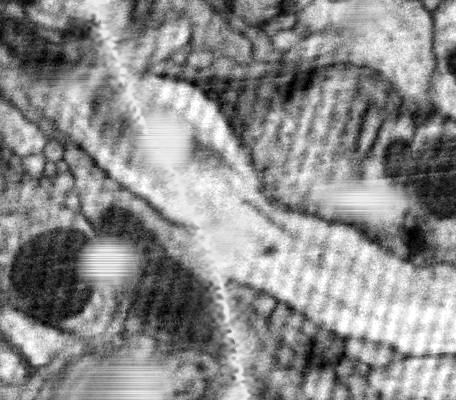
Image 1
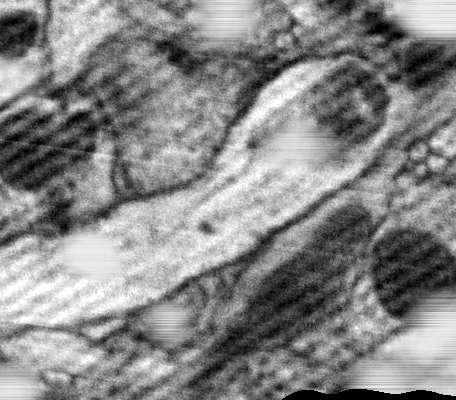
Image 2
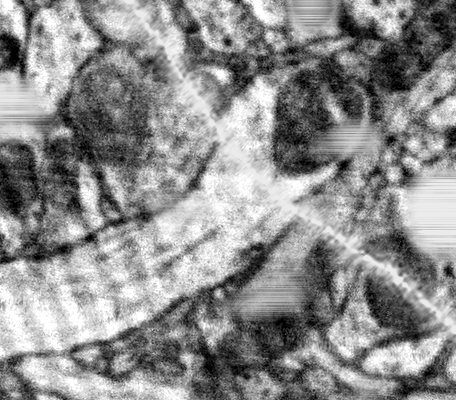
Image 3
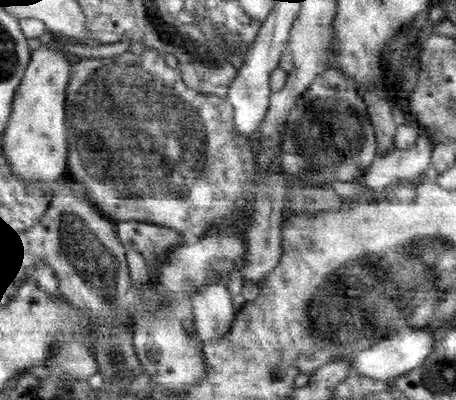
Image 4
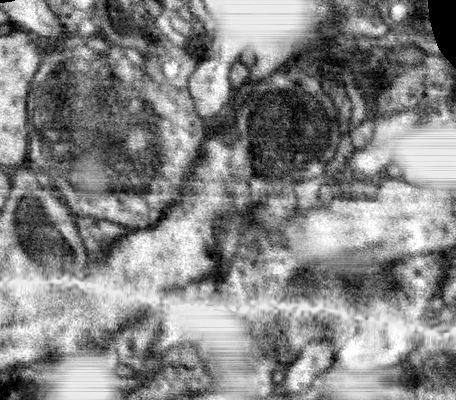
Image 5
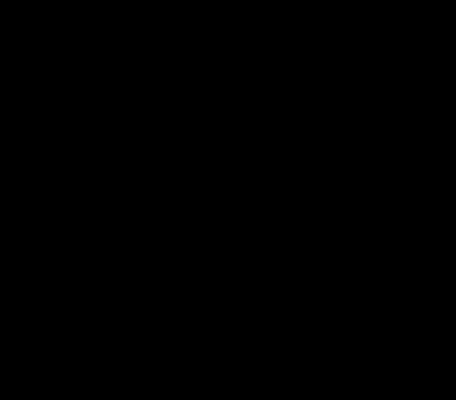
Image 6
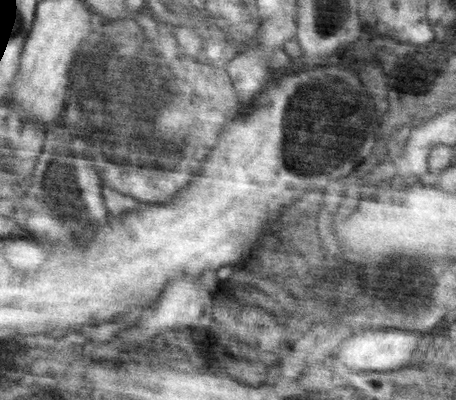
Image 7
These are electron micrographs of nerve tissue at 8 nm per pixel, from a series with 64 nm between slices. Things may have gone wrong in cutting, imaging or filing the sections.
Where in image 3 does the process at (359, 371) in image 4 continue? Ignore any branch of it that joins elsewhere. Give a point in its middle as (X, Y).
(410, 359)

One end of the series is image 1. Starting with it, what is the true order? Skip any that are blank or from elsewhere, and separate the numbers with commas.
1, 2, 3, 7, 5, 4

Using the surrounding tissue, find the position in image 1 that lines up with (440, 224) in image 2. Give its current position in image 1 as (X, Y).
(29, 223)

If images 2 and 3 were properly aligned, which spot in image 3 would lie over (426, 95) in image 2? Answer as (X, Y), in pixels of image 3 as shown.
(399, 96)

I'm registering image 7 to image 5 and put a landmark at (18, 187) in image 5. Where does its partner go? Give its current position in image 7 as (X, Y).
(48, 152)

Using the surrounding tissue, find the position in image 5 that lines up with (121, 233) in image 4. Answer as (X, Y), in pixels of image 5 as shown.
(80, 226)

